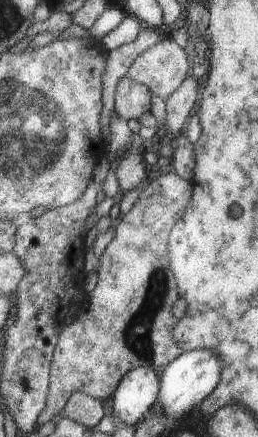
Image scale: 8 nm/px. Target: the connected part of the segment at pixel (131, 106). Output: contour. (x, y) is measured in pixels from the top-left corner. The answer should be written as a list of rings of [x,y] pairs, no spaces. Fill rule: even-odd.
[[[123,78],[116,89],[116,111],[122,118],[139,119],[143,113],[151,109],[154,93],[144,83]]]

